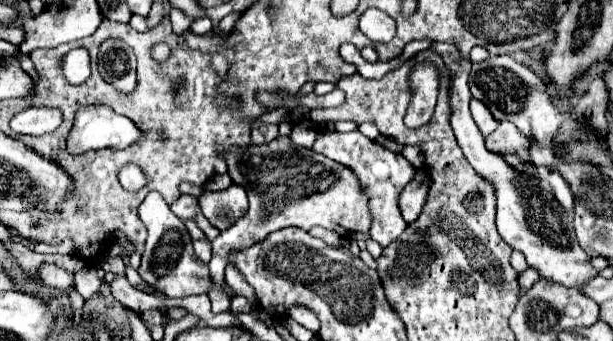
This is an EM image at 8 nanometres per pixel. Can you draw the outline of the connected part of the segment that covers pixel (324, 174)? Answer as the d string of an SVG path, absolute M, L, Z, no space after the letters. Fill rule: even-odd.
M277 137L269 145L261 145L261 147L247 145L229 151L227 173L231 175L231 181L235 185L243 185L243 189L247 191L249 211L241 219L237 219L233 227L223 231L213 241L213 257L209 261L211 279L213 279L213 289L209 293L209 299L213 305L213 313L223 311L221 283L223 283L223 271L229 263L229 253L243 251L253 243L263 241L271 231L291 225L309 231L311 227L319 225L337 231L343 239L353 239L353 241L371 239L369 237L371 217L367 209L367 197L359 189L355 173L333 161L307 161L307 155L303 151L301 157L295 157L295 151L297 149L291 145L289 137ZM273 163L275 163L275 175L273 175ZM293 197L299 197L299 201L285 201Z

